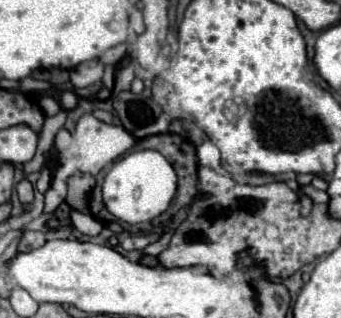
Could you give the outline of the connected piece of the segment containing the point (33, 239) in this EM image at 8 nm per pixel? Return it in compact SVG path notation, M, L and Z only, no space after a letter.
M25 231L25 235L21 237L21 243L19 243L19 251L37 249L43 243L45 243L45 235L41 231Z

